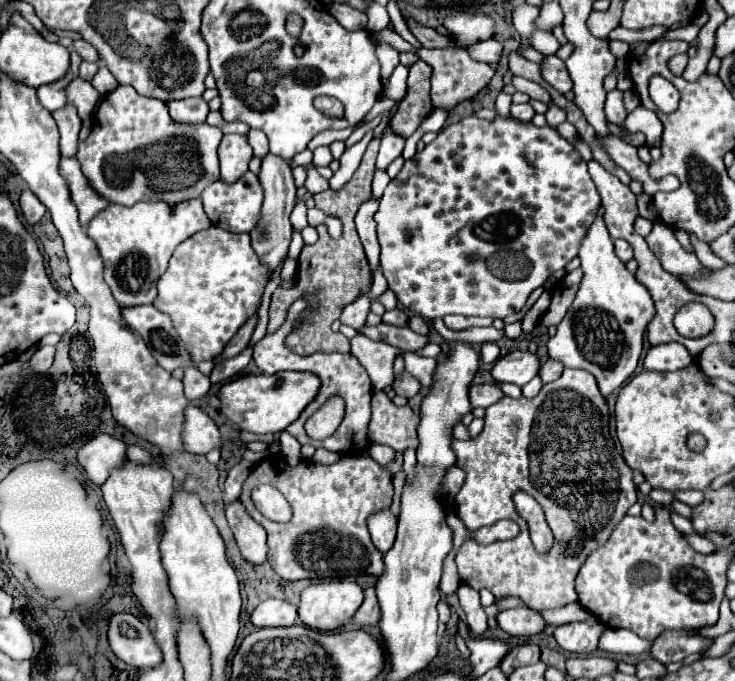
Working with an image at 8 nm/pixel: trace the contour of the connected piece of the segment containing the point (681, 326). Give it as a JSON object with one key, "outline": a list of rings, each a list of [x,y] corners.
{"outline":[[[686,303],[674,317],[674,327],[682,337],[706,337],[714,327],[712,313],[702,303]]]}

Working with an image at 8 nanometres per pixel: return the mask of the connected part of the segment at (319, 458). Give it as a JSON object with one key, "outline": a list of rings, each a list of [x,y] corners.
{"outline":[[[316,449],[316,453],[314,453],[314,457],[312,457],[312,461],[314,463],[320,463],[320,465],[330,465],[330,463],[336,463],[340,459],[340,455],[338,453],[332,453],[332,451],[326,451],[326,449]]]}

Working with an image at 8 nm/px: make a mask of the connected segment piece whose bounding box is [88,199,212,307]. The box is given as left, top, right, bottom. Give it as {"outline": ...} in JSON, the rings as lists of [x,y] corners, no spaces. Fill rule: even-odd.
{"outline":[[[140,201],[132,207],[110,203],[88,225],[92,237],[104,259],[104,281],[108,283],[114,299],[122,307],[152,303],[156,297],[156,281],[166,271],[174,249],[198,231],[208,229],[212,223],[202,209],[202,201],[182,201],[178,205]]]}

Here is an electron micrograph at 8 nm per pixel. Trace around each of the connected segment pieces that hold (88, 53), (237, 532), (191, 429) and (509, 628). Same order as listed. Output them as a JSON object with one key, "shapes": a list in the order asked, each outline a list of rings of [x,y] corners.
{"shapes":[[[[84,39],[74,41],[74,49],[80,53],[80,57],[82,57],[84,61],[90,61],[90,63],[98,63],[98,61],[100,61],[98,51],[96,51],[96,49],[94,49],[90,43],[86,43]]],[[[236,499],[230,505],[226,505],[226,519],[228,525],[236,537],[236,543],[240,547],[240,553],[250,563],[264,563],[266,561],[266,531],[262,525],[258,525],[244,509],[242,501]]],[[[188,405],[184,425],[184,449],[194,455],[206,455],[218,447],[222,447],[222,439],[216,423],[202,409]]],[[[520,605],[520,607],[514,607],[510,611],[500,611],[496,615],[498,619],[498,625],[502,627],[502,631],[506,631],[508,635],[536,635],[536,633],[542,633],[546,629],[546,621],[544,617],[526,607],[526,605]]]]}

